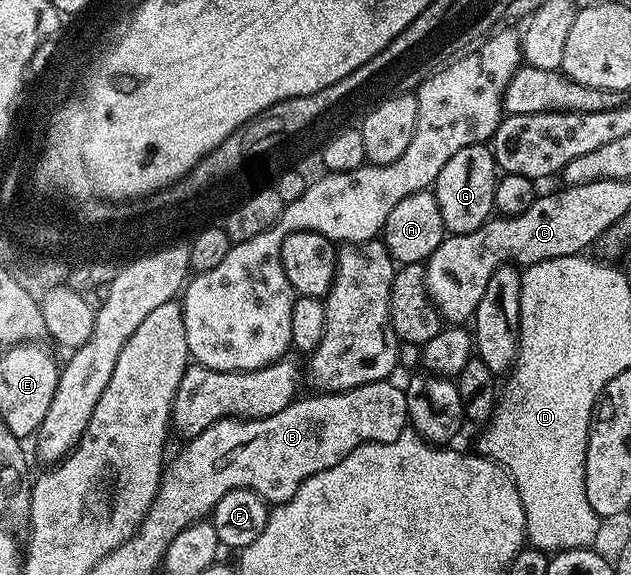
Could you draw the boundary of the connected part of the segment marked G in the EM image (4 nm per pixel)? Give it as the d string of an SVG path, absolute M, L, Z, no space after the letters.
M485 143L470 144L460 150L460 154L452 154L452 158L444 162L444 170L440 170L432 185L432 193L438 204L445 231L456 236L468 234L475 232L491 219L495 211L495 183L494 153Z

